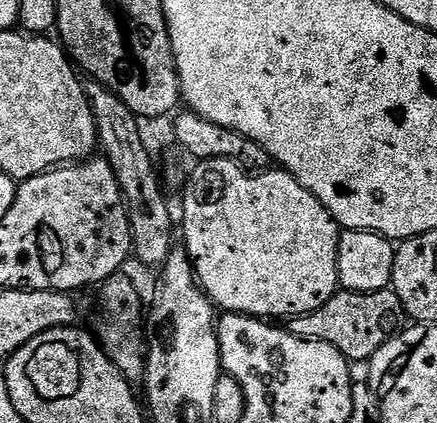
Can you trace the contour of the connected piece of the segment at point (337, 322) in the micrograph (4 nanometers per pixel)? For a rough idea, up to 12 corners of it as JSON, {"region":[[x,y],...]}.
{"region":[[392,288],[338,291],[292,318],[297,337],[372,359],[407,314]]}

